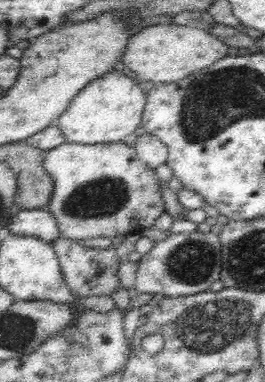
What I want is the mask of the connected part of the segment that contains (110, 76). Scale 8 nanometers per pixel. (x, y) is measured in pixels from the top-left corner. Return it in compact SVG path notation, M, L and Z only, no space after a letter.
M111 70L89 82L72 98L67 110L56 118L54 124L60 128L65 141L79 145L105 144L123 141L134 134L141 126L146 103L146 94L137 85L137 80L127 71L117 73Z

